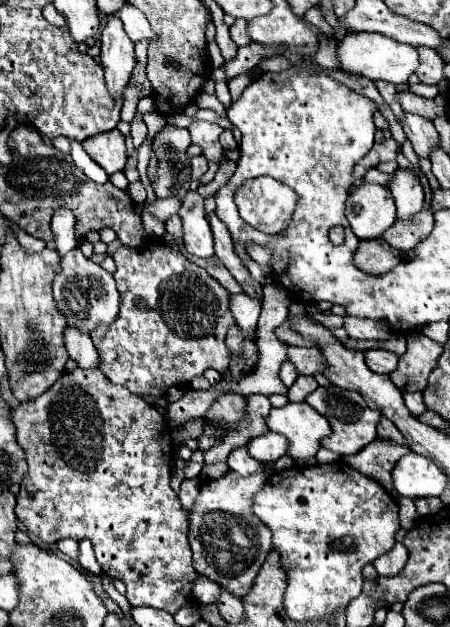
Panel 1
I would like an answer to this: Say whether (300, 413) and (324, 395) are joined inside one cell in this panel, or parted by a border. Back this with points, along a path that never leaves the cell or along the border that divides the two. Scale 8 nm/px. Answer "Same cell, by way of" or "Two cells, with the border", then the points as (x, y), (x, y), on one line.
Two cells, with the border (305, 401), (313, 410), (316, 410), (316, 413), (324, 416), (331, 427), (331, 434), (321, 438), (320, 447)

